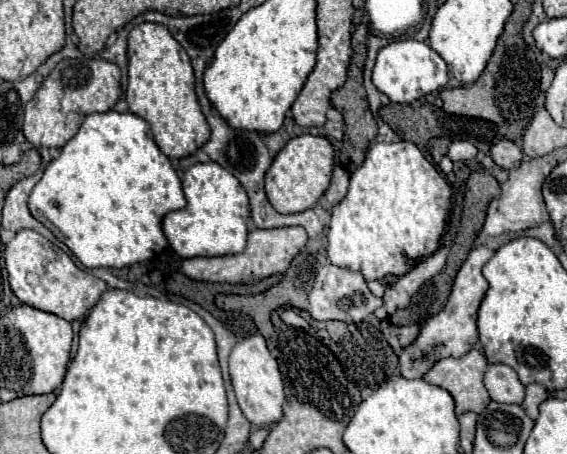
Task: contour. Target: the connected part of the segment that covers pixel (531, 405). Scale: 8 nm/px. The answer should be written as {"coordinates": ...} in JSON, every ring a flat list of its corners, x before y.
{"coordinates":[[528,384,528,386,526,386,526,398,524,398,524,402,522,402,522,408,526,410,526,414,528,414,532,420,538,418,538,406,540,406,548,396,550,396,548,390,546,390,544,386,540,386,540,384]]}

